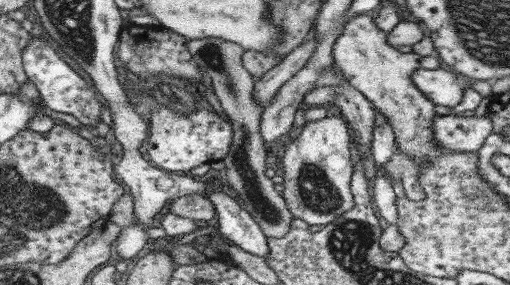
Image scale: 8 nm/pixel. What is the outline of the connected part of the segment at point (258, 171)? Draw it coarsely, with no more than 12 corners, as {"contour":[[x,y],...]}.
{"contour":[[188,40],[234,127],[227,182],[270,240],[295,219],[265,175],[265,104],[238,43]]}

